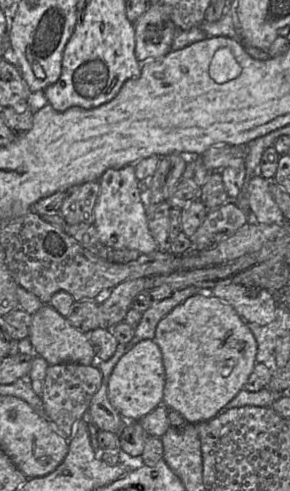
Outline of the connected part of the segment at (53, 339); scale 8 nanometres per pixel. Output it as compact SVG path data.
M44 304L32 315L28 338L33 346L34 354L44 358L49 365L74 363L88 366L94 365L94 360L96 360L88 334L74 328L50 304Z

